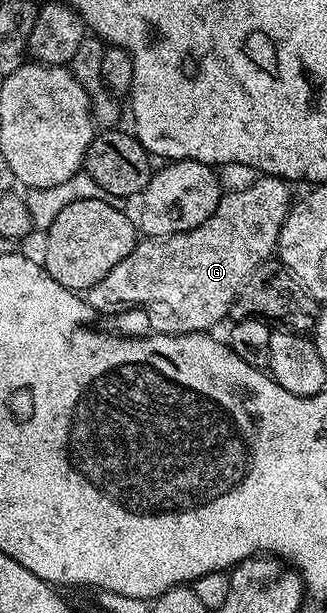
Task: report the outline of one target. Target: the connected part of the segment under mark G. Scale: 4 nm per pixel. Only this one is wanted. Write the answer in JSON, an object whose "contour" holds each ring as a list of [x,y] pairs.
{"contour":[[[264,175],[256,178],[250,185],[245,185],[242,189],[237,189],[234,193],[226,192],[222,196],[219,207],[215,207],[215,211],[211,215],[211,219],[207,219],[203,223],[199,223],[199,227],[195,227],[186,233],[176,233],[170,237],[158,237],[156,239],[141,239],[131,251],[131,255],[127,259],[119,259],[119,263],[115,263],[115,267],[111,267],[111,271],[107,271],[107,275],[103,275],[103,279],[99,279],[97,285],[93,285],[87,290],[87,300],[91,308],[98,314],[109,313],[112,309],[142,309],[145,317],[149,320],[149,329],[154,333],[204,333],[212,330],[212,325],[217,325],[226,316],[230,316],[233,303],[237,299],[237,294],[241,291],[247,278],[274,256],[277,248],[277,240],[279,239],[279,231],[285,222],[285,216],[288,215],[291,208],[291,200],[289,201],[290,186],[282,181],[280,177],[267,177]]]}

